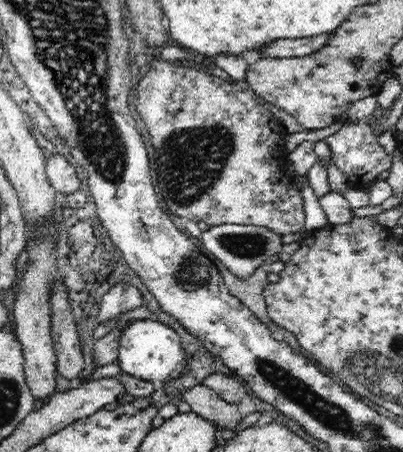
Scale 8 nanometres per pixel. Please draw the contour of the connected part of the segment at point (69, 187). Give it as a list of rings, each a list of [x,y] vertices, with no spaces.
[[[59,153],[48,158],[45,165],[45,174],[50,185],[57,191],[60,198],[83,190],[82,182],[77,176],[74,166]]]

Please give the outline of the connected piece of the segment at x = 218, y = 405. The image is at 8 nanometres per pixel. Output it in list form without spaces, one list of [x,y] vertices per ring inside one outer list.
[[[197,384],[188,389],[184,392],[182,399],[200,417],[216,422],[225,430],[234,430],[242,419],[236,405],[226,402],[220,395],[203,384]]]

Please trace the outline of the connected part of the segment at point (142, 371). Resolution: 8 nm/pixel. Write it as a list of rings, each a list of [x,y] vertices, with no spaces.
[[[134,319],[121,330],[117,362],[120,366],[120,373],[161,384],[174,370],[181,369],[185,362],[185,354],[180,346],[180,336],[173,328],[159,320]]]

